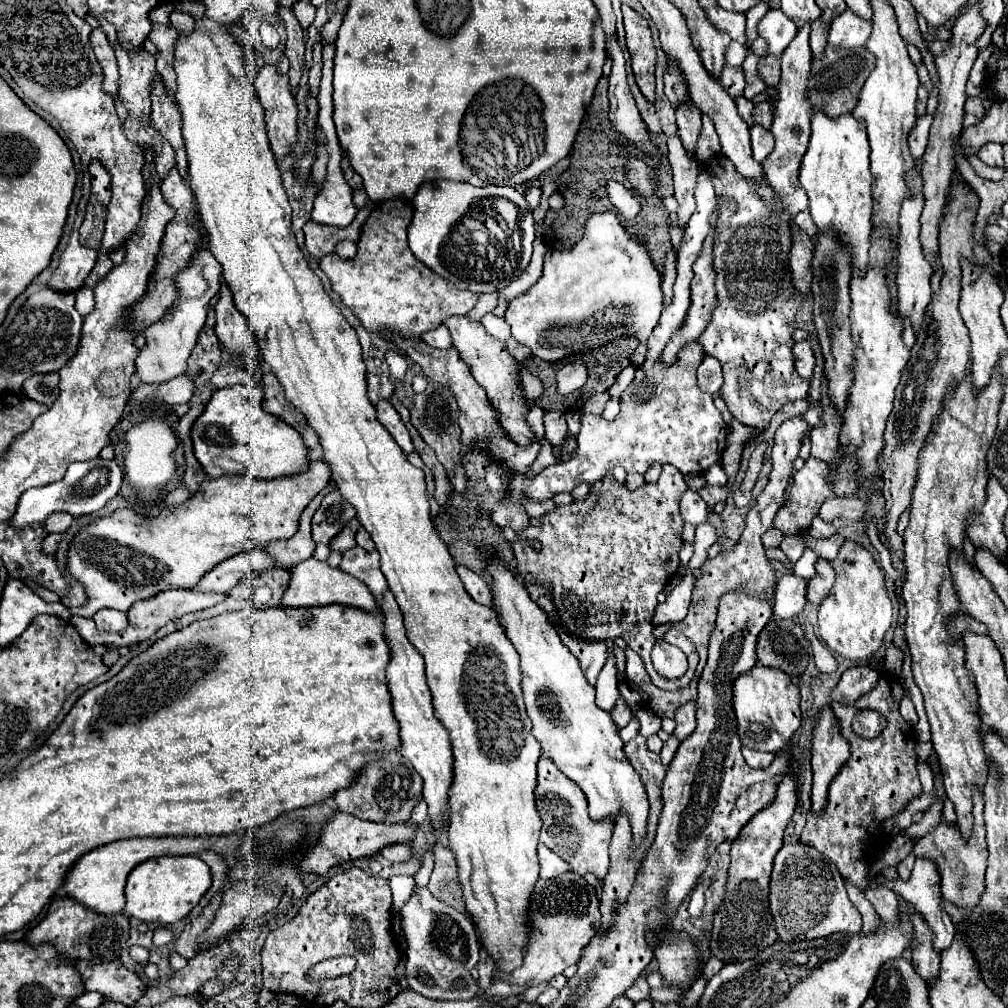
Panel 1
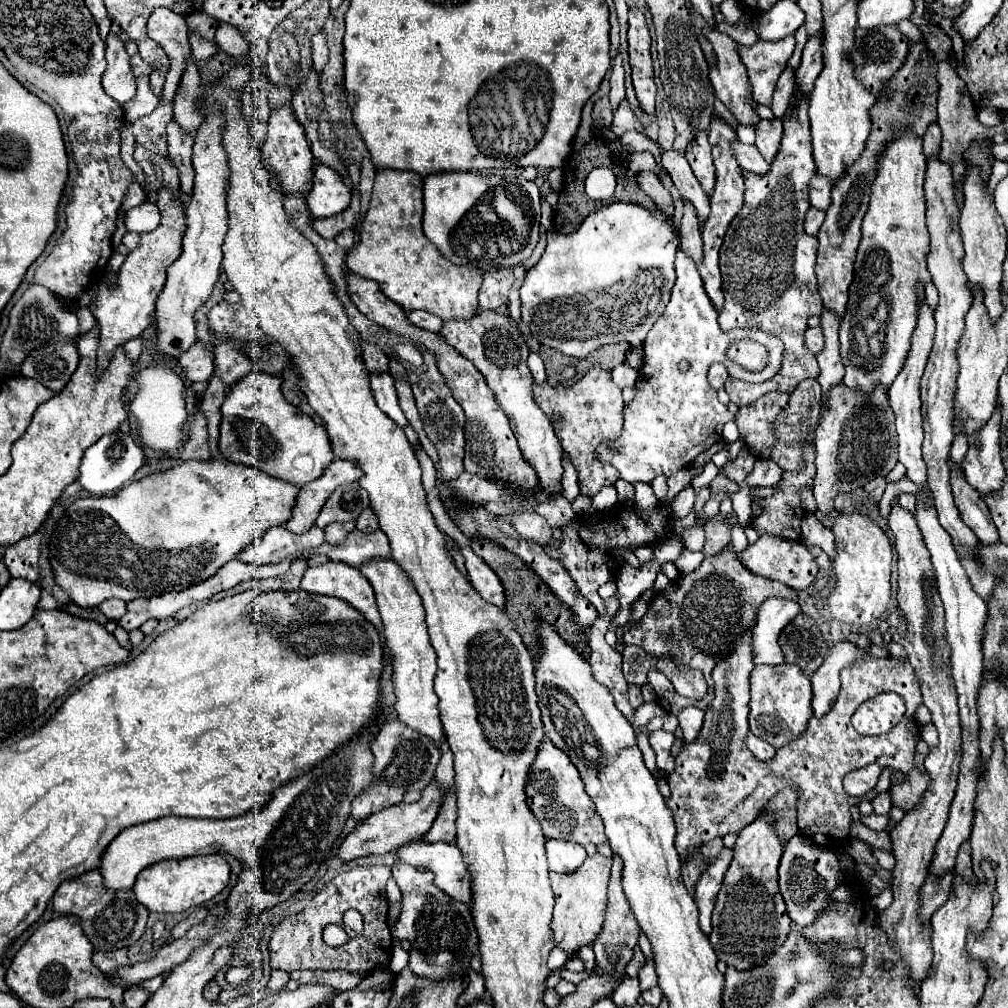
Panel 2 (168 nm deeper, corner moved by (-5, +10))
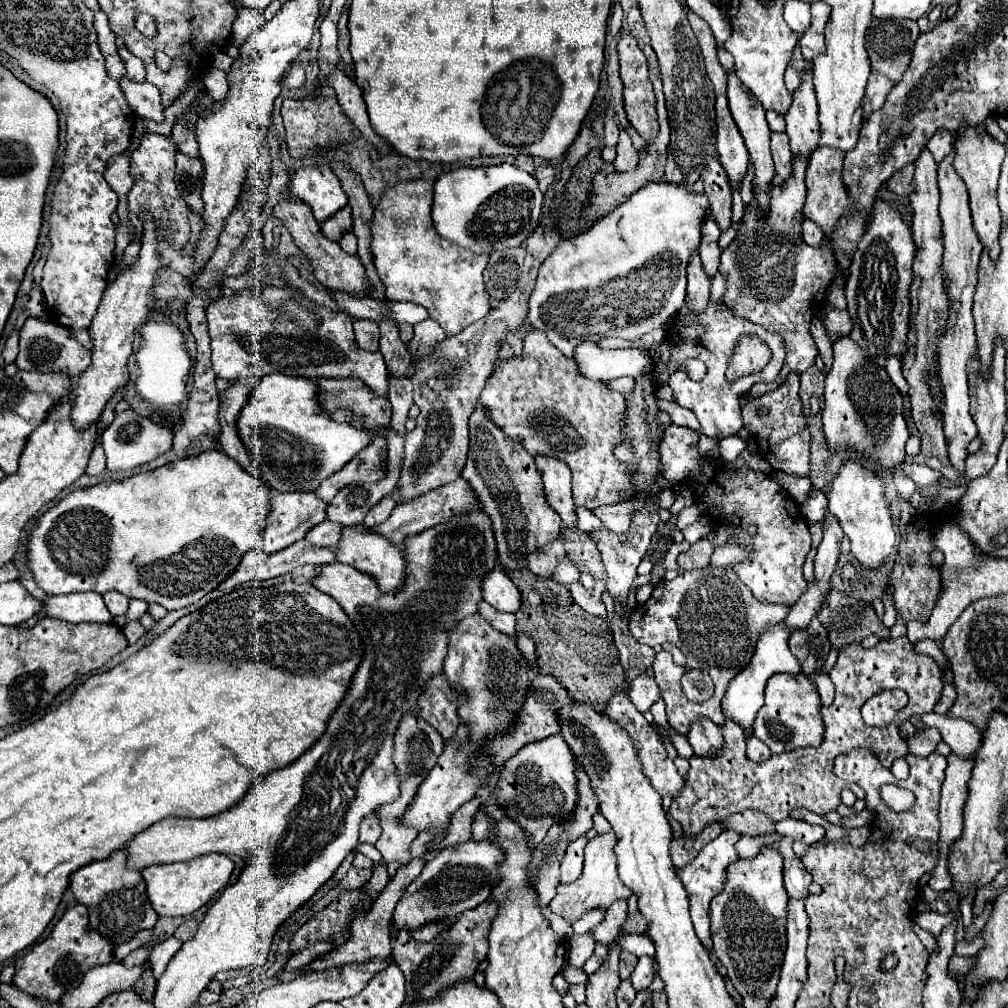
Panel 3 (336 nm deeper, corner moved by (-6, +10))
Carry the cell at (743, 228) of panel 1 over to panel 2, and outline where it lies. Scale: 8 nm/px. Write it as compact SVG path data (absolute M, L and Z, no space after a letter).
M795 89L783 117L783 141L771 169L765 175L743 171L745 201L737 217L731 221L721 245L719 267L725 293L725 307L719 313L721 329L761 329L779 337L785 345L783 365L769 381L747 383L733 377L725 381L729 399L739 407L751 405L771 391L793 393L803 379L819 377L817 359L803 343L807 319L823 313L813 271L817 239L809 237L803 229L805 213L811 207L809 181L813 179L813 173L817 173L811 157L811 127L807 107L809 95Z

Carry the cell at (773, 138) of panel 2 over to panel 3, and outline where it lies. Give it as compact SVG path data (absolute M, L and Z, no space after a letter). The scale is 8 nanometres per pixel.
M772 133L772 157L776 173L786 181L792 177L792 151L786 133Z

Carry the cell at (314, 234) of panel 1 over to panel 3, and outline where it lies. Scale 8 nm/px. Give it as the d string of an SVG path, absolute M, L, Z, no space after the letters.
M350 205L342 207L338 213L334 213L330 219L326 219L324 223L320 223L322 233L332 239L332 241L340 241L344 233L352 231L352 209Z

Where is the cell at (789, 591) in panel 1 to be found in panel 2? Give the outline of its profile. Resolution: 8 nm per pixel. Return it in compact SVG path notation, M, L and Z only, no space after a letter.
M767 599L753 627L753 657L755 665L781 665L783 653L777 643L781 629L799 613L799 603L793 599Z

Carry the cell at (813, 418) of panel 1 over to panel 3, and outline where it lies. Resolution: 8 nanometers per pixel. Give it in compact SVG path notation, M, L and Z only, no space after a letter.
M832 309L826 317L824 317L824 325L826 325L826 331L828 331L828 337L832 341L840 339L840 337L846 337L852 329L852 321L850 321L850 315L848 311L840 311L840 309Z

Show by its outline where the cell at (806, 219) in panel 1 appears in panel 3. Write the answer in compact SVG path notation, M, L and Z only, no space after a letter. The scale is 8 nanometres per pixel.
M812 221L802 223L802 239L804 239L804 243L808 243L810 247L820 247L822 241L824 241L822 237L824 235L822 235L822 231L820 231L820 227L816 223L812 223Z

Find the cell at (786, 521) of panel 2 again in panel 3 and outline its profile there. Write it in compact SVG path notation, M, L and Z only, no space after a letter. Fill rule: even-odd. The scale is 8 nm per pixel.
M668 425L666 427L664 437L660 441L660 457L662 457L662 465L664 465L662 475L670 483L670 489L680 487L680 485L690 487L694 491L696 505L704 507L702 513L708 515L708 517L714 517L718 523L722 523L730 529L728 543L744 547L748 551L748 559L742 561L742 563L734 563L732 569L738 573L740 581L754 593L754 597L760 603L794 605L798 601L798 597L808 587L808 583L804 581L804 575L802 575L802 567L804 567L806 555L810 551L810 531L808 531L808 523L806 523L804 515L798 511L792 497L770 475L750 469L742 457L738 457L732 463L722 461L722 465L716 469L716 461L712 463L712 459L708 461L708 457L700 455L700 451L698 451L698 433L688 429L688 427L678 427L678 425ZM750 523L758 525L756 535L748 533Z

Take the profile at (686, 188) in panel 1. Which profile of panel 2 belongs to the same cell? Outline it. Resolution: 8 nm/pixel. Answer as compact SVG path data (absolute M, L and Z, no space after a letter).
M683 201L683 219L681 219L681 249L687 251L695 263L701 263L703 255L703 241L701 241L701 229L697 221L697 213L693 213L693 205L689 201Z

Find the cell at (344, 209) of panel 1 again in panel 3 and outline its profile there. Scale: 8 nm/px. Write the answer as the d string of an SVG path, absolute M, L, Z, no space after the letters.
M302 165L290 175L288 183L290 197L310 205L314 217L322 223L332 217L336 211L346 207L348 197L342 191L340 179L330 167Z

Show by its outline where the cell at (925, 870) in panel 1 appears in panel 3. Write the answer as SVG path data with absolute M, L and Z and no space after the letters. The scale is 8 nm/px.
M926 713L926 715L914 715L910 719L914 725L926 723L928 727L936 727L942 735L942 741L958 755L976 755L976 751L982 745L982 735L978 729L964 719L952 719L948 715L936 715L936 713Z

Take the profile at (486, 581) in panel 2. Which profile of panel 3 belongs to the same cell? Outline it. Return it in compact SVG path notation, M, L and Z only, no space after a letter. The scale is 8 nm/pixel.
M494 569L484 579L482 589L484 589L484 601L490 603L496 611L516 613L520 609L520 591L502 569Z

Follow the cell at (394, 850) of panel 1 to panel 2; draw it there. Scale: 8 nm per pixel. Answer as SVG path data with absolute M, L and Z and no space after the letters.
M413 839L409 845L401 845L397 855L401 861L413 867L431 869L435 873L435 885L449 897L465 903L471 899L471 875L467 873L457 845Z

